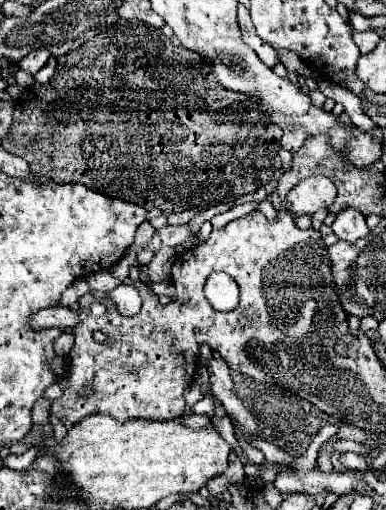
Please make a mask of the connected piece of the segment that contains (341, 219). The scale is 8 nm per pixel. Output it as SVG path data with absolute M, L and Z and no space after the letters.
M352 208L344 210L336 216L336 220L332 224L332 230L340 240L346 240L346 242L356 242L358 238L364 238L370 232L370 228L366 226L364 214L356 212Z

